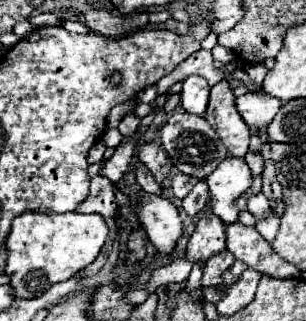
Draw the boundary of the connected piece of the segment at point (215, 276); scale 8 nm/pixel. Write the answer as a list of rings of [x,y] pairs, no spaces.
[[[229,251],[213,255],[203,267],[203,285],[205,287],[219,287],[221,275],[235,263],[235,257]]]

